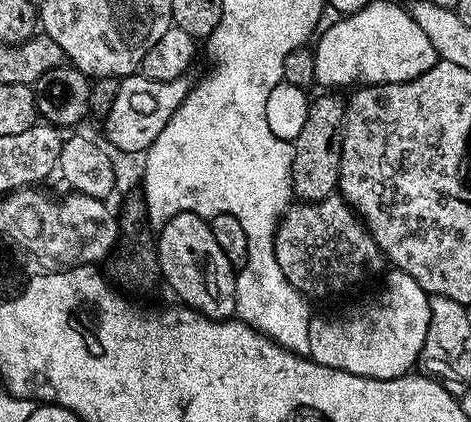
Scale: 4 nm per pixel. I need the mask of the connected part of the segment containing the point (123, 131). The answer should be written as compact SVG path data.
M139 74L123 77L118 86L108 116L102 120L102 132L114 144L120 154L126 152L147 153L149 146L162 134L166 122L178 110L178 106L188 97L190 80L187 75L176 80L158 82Z

